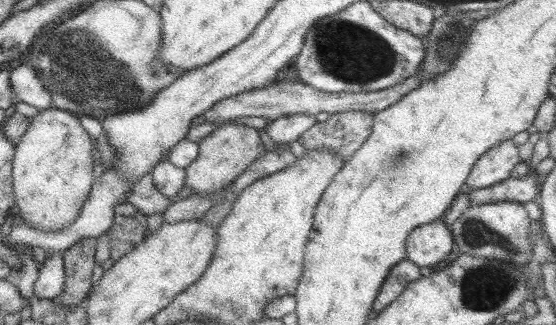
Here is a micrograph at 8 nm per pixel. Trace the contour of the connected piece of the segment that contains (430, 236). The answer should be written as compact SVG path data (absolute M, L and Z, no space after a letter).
M444 220L417 226L412 229L405 242L405 258L420 266L434 266L452 250L453 238L449 227L444 226Z

